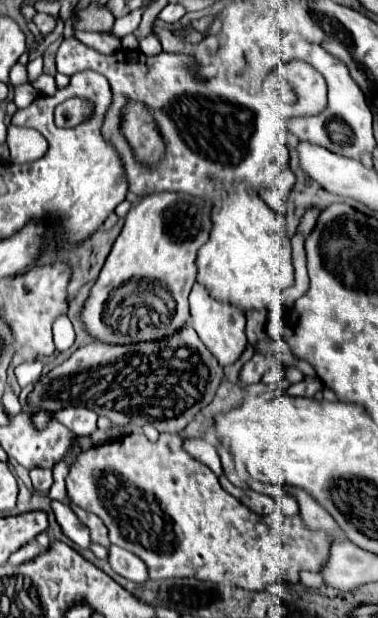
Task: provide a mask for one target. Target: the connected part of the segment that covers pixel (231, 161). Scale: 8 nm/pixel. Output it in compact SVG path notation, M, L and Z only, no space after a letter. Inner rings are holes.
M74 37L64 39L56 55L58 73L74 75L90 69L108 79L114 99L104 115L102 137L116 147L124 165L128 189L136 197L144 197L154 191L184 191L196 197L218 199L222 195L222 187L214 185L214 179L222 179L226 183L236 179L248 181L254 191L260 191L262 187L282 187L282 195L288 195L296 179L288 169L288 149L284 141L286 121L296 115L314 115L326 107L326 79L322 79L314 67L308 67L308 63L292 59L274 69L274 89L264 89L264 95L250 95L236 85L220 81L204 83L188 71L190 63L196 61L176 53L146 57L142 51L120 49L112 55L104 55ZM282 79L286 79L296 93L296 101L292 105L280 101L278 85ZM128 97L152 107L158 129L164 135L166 155L152 169L134 161L128 143L118 131L120 111Z

